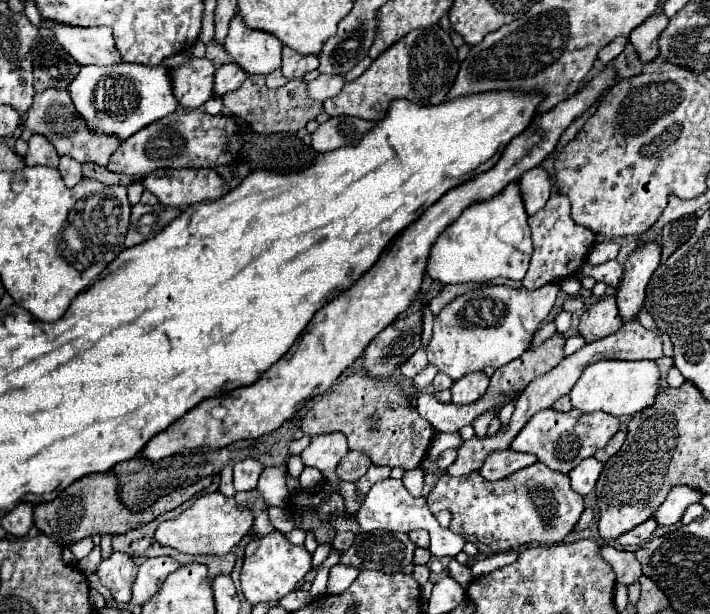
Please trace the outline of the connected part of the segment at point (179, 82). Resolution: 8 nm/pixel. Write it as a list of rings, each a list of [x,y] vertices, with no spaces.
[[[192,59],[172,71],[174,95],[182,107],[198,109],[210,97],[214,97],[214,65],[208,59]]]

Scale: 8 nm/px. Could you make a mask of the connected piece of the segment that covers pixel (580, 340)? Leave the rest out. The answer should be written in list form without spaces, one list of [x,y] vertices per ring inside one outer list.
[[[576,333],[575,335],[572,335],[571,337],[567,338],[564,347],[565,357],[572,355],[584,344],[586,344],[586,341],[584,341],[584,338],[580,334]]]

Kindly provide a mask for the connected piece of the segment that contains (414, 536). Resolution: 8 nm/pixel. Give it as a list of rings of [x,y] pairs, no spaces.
[[[422,529],[408,533],[408,537],[410,537],[410,541],[412,541],[416,547],[422,547],[422,549],[430,549],[430,539],[428,539],[428,533],[424,533]]]

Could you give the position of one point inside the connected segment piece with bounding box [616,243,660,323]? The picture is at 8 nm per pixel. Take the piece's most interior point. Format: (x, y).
(642, 263)

